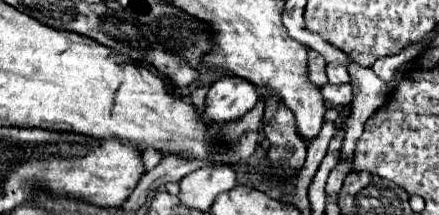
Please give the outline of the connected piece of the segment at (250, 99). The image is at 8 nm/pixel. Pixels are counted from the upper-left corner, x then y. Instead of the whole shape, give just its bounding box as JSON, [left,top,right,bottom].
[205,76,259,124]

